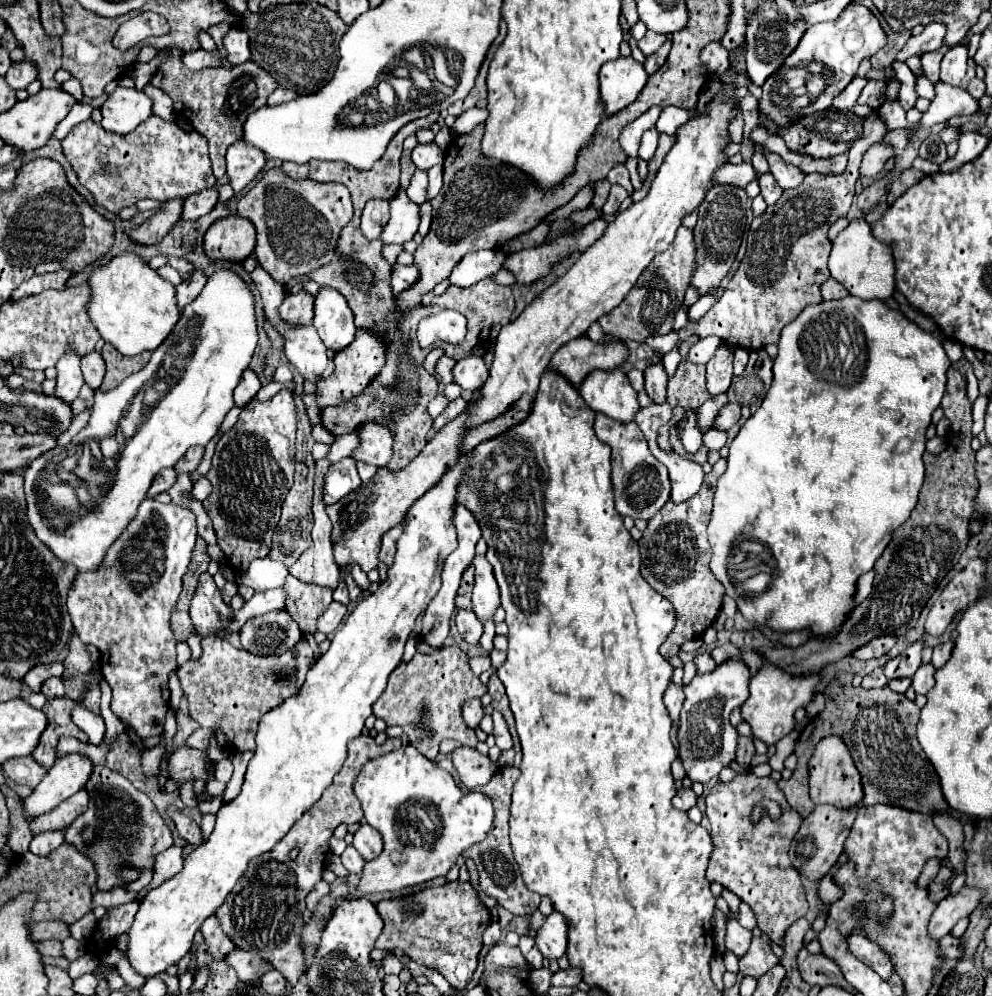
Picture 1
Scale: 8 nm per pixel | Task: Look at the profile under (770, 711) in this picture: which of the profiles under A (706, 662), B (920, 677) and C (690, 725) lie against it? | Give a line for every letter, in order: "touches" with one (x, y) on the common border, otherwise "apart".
A: apart
B: apart
C: touches (749, 693)

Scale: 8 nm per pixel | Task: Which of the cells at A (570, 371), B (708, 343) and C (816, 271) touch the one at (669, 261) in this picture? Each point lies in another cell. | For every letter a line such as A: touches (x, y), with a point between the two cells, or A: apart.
A: touches (618, 340)
B: apart
C: touches (657, 334)

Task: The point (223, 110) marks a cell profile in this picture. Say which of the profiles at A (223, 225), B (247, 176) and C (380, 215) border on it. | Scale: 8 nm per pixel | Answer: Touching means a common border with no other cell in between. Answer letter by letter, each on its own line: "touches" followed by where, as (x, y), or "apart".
A: apart
B: touches (225, 155)
C: apart

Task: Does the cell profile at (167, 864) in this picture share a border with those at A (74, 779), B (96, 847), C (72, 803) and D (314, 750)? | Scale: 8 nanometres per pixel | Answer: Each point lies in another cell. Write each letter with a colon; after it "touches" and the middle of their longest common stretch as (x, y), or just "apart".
A: apart
B: touches (158, 854)
C: apart
D: touches (165, 880)

